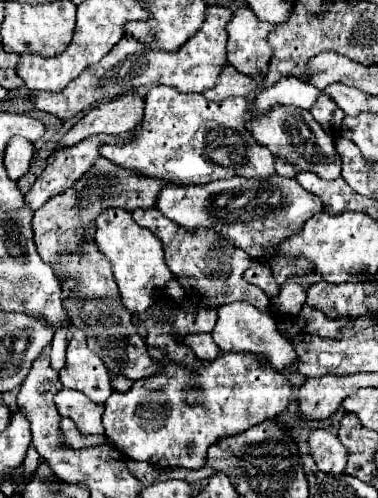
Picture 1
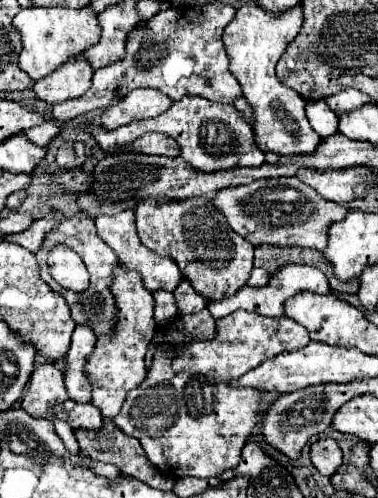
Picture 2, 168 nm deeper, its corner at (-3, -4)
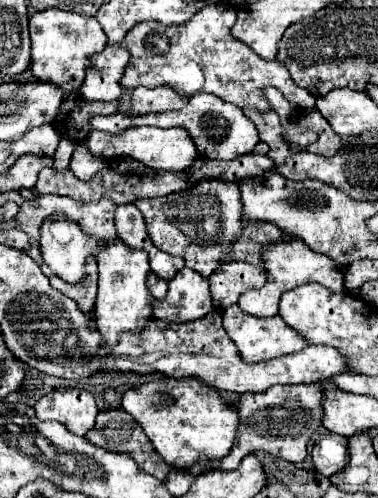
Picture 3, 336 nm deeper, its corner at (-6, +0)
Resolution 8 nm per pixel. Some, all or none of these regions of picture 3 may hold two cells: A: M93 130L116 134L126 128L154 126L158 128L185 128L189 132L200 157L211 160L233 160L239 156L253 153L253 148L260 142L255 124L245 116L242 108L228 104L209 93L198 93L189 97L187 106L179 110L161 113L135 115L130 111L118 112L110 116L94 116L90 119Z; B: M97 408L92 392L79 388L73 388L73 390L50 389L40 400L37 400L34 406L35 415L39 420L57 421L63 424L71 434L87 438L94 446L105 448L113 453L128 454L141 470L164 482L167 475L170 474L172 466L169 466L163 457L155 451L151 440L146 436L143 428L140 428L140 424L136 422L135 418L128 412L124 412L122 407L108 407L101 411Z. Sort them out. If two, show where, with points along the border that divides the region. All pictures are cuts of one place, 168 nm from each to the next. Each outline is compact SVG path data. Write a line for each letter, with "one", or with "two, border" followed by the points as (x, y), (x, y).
A: one
B: two, border (99, 410), (95, 416), (94, 425), (84, 436)

